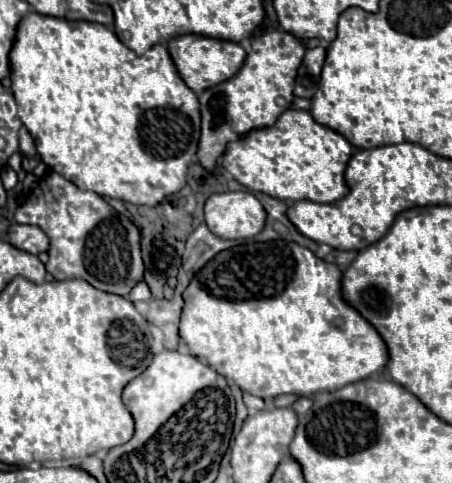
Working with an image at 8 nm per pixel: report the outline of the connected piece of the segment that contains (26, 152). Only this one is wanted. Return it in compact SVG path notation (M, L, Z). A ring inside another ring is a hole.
M22 127L20 129L20 155L22 157L28 157L28 159L32 159L32 157L36 157L36 147L34 147L34 141L32 141L32 137L30 137L30 133L28 133L28 129L26 127Z

